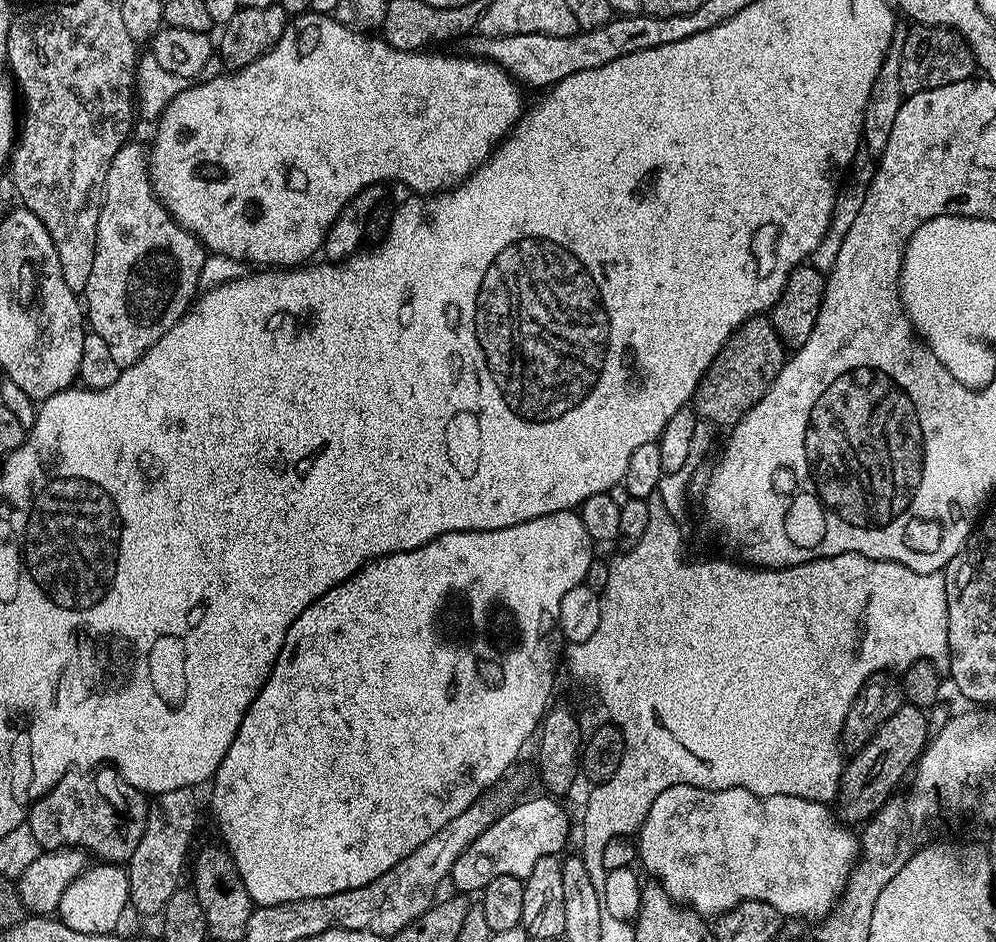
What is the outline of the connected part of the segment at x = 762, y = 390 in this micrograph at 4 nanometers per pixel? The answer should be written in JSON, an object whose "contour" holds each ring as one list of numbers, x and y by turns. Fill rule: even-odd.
{"contour":[[764,314,752,316,738,330,734,330,720,353,713,358,706,374,698,382,690,401,691,407,701,421,709,420,723,430,731,429,764,397,785,366,786,349,771,319]]}

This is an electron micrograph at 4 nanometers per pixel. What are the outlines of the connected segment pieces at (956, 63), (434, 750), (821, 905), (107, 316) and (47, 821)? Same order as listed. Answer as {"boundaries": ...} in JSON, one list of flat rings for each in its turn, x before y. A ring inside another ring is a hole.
{"boundaries":[[[913,23,912,29,900,44,898,57,901,66,901,90,905,97,922,90,934,90,938,86,950,86,954,82,973,79,977,71,976,60,968,43,950,28,935,28,929,24]],[[579,511,555,512,542,518,534,518,530,522,522,522,518,526,506,526,498,530,486,530,485,532,447,532,438,538,434,538,429,544,423,544,409,552,395,552,389,556,380,556,371,560,369,564,359,568,346,582,334,586,326,594,322,594,290,626,286,638,282,642,282,650,270,670,270,678,262,686,262,690,254,698,250,710,246,710,246,718,242,718,242,726,238,726,238,734,234,734,234,742,230,742,230,750,226,750,226,758,222,758,220,769,210,781,212,788,212,816,216,819,216,828,220,831,219,839,222,841,228,853,234,858,234,862,240,871,242,882,250,894,253,905,265,908,291,900,302,898,322,898,326,894,342,894,342,890,358,890,358,886,366,886,374,882,374,878,382,878,390,866,398,866,406,854,418,850,426,842,426,838,434,838,446,822,454,822,462,810,466,810,478,797,487,792,495,784,500,783,509,775,508,767,520,756,524,743,537,735,540,721,550,707,552,696,552,683,556,680,556,640,558,641,558,629,560,626,560,607,566,590,574,590,574,586,584,583,586,574,590,570,590,562,594,559,594,542,590,534,586,534,586,526,582,526,582,518]],[[689,784,670,786,666,790,662,790,662,794,658,794,658,798,654,798,654,802,650,806,650,810,640,827,638,833,640,841,636,844,637,850,640,851,641,865,639,864,639,867,641,869,644,867,652,875,649,877,655,883,661,884,666,890,666,894,671,896,677,904,683,904,705,918,723,916,725,912,747,900,766,902,770,906,774,906,774,910,778,910,781,917,784,918,823,918,831,912,836,901,839,900,858,855,857,833,845,821,841,820,833,809,832,812,830,809,831,807,828,804,819,804,806,798,755,796,750,790,745,788,710,790,709,788,699,788]],[[129,142,121,146,118,154,114,154,114,162,110,162,110,170,106,170,104,197,102,198,102,206,98,214,98,238,96,239,96,249,94,250,94,266,90,273,90,282,85,286,82,293,83,299,86,301,86,320,90,325,91,331,96,332,98,338,105,340,106,346,110,350,110,355,114,357,114,362,118,362,121,370,129,368,134,362,138,362,138,358,142,358,142,354,146,354,146,350,150,350,150,346,154,346,154,342,158,342,158,338,162,338,166,334,166,330,170,330,170,326,178,323,183,318,184,313,192,307,194,299,198,294,198,285,205,255,206,249,204,245,196,237,191,236,164,209,164,203,156,197,156,191,152,189,152,180,148,177,148,152,145,145,143,148,140,144]],[[111,767,73,770,33,802,26,823,41,849,78,848,96,855,97,861,123,865,142,842,149,807,149,797,127,784]]]}

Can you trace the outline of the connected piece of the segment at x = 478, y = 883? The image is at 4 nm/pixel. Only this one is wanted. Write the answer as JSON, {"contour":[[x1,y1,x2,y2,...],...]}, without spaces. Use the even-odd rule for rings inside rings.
{"contour":[[539,794,533,800,527,798,521,799,506,814,502,814,502,818,498,818,498,822,494,822,494,826,490,826,490,830,486,830,486,834,479,836,472,845,454,862,450,873,450,884,453,884,455,891,460,894,479,893,490,882,494,882,494,878,499,876,518,876,526,877,530,874,530,870,534,870,534,862,538,862,538,858,546,858,554,856,565,851,564,843,568,840,568,816,564,813,564,808,559,799,553,798,548,794]]}

